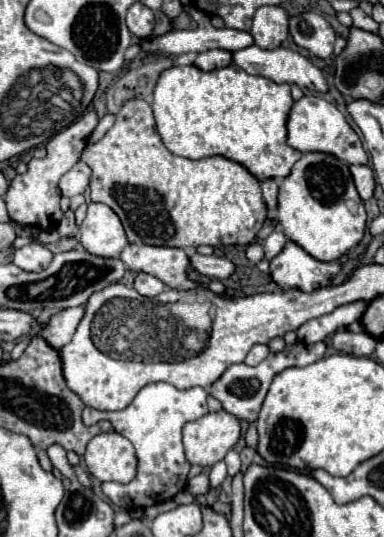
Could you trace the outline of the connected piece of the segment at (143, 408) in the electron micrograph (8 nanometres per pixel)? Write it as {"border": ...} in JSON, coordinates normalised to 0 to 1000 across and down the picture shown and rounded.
{"border":[[[404,711],[362,726],[352,745],[310,767],[263,767],[247,760],[216,764],[216,786],[227,793],[279,778],[294,790],[294,801],[341,819],[352,845],[362,853],[357,886],[331,901],[263,901],[263,916],[310,946],[362,950],[398,942],[419,927],[451,927],[482,909],[487,883],[497,875],[492,857],[482,853],[471,804],[477,793],[497,782],[513,782],[539,771],[539,730],[534,723],[461,726],[435,711]]]}

